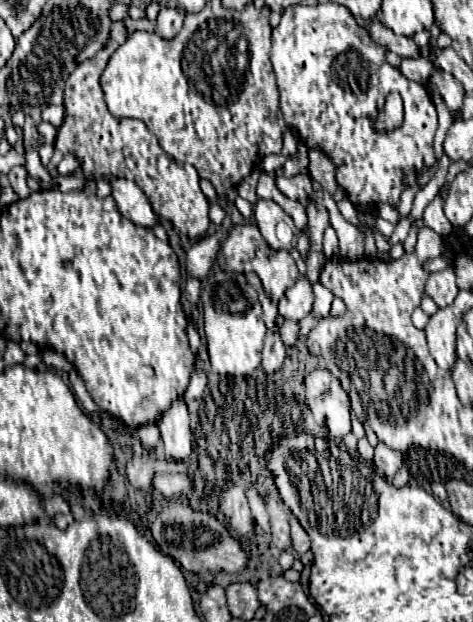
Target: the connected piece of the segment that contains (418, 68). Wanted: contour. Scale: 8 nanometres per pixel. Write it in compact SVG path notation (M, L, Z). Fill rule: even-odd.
M421 56L419 58L407 58L407 60L403 60L399 68L401 68L401 72L403 72L405 78L411 78L413 82L419 82L419 84L427 82L431 70L438 70L429 60L425 60Z

